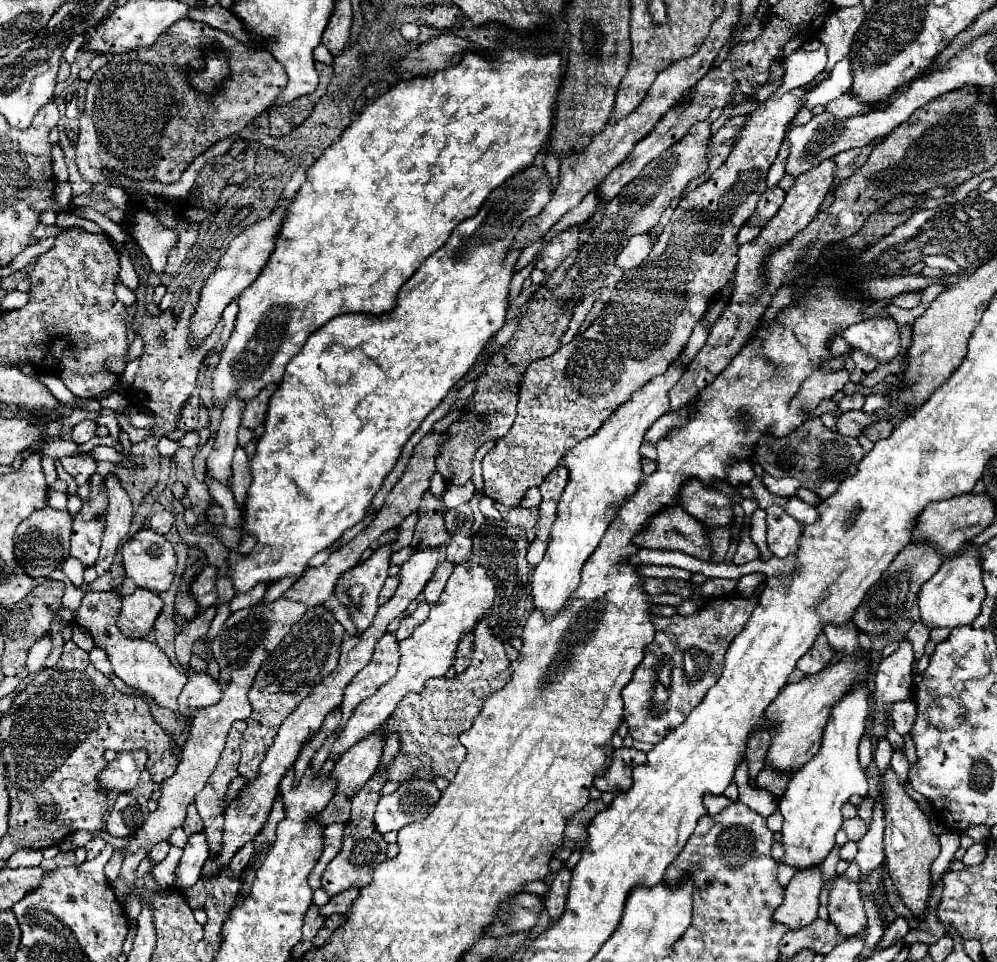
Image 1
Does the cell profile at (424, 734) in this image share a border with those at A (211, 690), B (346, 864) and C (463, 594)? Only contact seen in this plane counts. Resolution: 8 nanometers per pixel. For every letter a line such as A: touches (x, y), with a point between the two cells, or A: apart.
A: apart
B: touches (398, 751)
C: touches (407, 695)

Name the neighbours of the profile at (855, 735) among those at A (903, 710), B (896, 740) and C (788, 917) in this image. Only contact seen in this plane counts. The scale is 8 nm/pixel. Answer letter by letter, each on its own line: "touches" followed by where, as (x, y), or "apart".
A: apart
B: apart
C: touches (807, 868)

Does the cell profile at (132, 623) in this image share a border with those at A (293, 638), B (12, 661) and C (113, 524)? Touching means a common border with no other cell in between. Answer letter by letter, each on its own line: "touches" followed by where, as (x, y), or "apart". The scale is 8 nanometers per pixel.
A: apart
B: apart
C: apart

